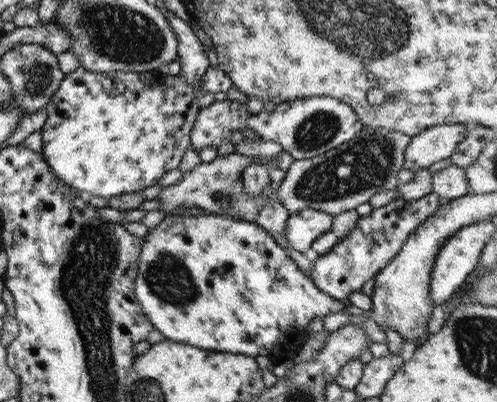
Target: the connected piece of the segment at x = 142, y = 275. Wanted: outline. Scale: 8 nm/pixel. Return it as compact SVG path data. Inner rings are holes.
M187 212L180 214L165 214L162 220L153 228L149 228L139 253L138 265L134 276L134 292L142 313L149 319L152 327L160 332L164 338L179 344L189 344L201 350L213 350L240 354L249 357L267 356L276 359L279 356L288 357L296 348L307 339L306 329L310 326L310 320L313 317L323 318L329 312L340 312L344 309L343 303L336 298L331 298L328 294L321 292L313 281L303 272L299 271L295 262L287 256L285 250L267 234L263 228L254 222L243 222L242 220L233 220L229 217L219 217L217 215L203 214L195 217Z

